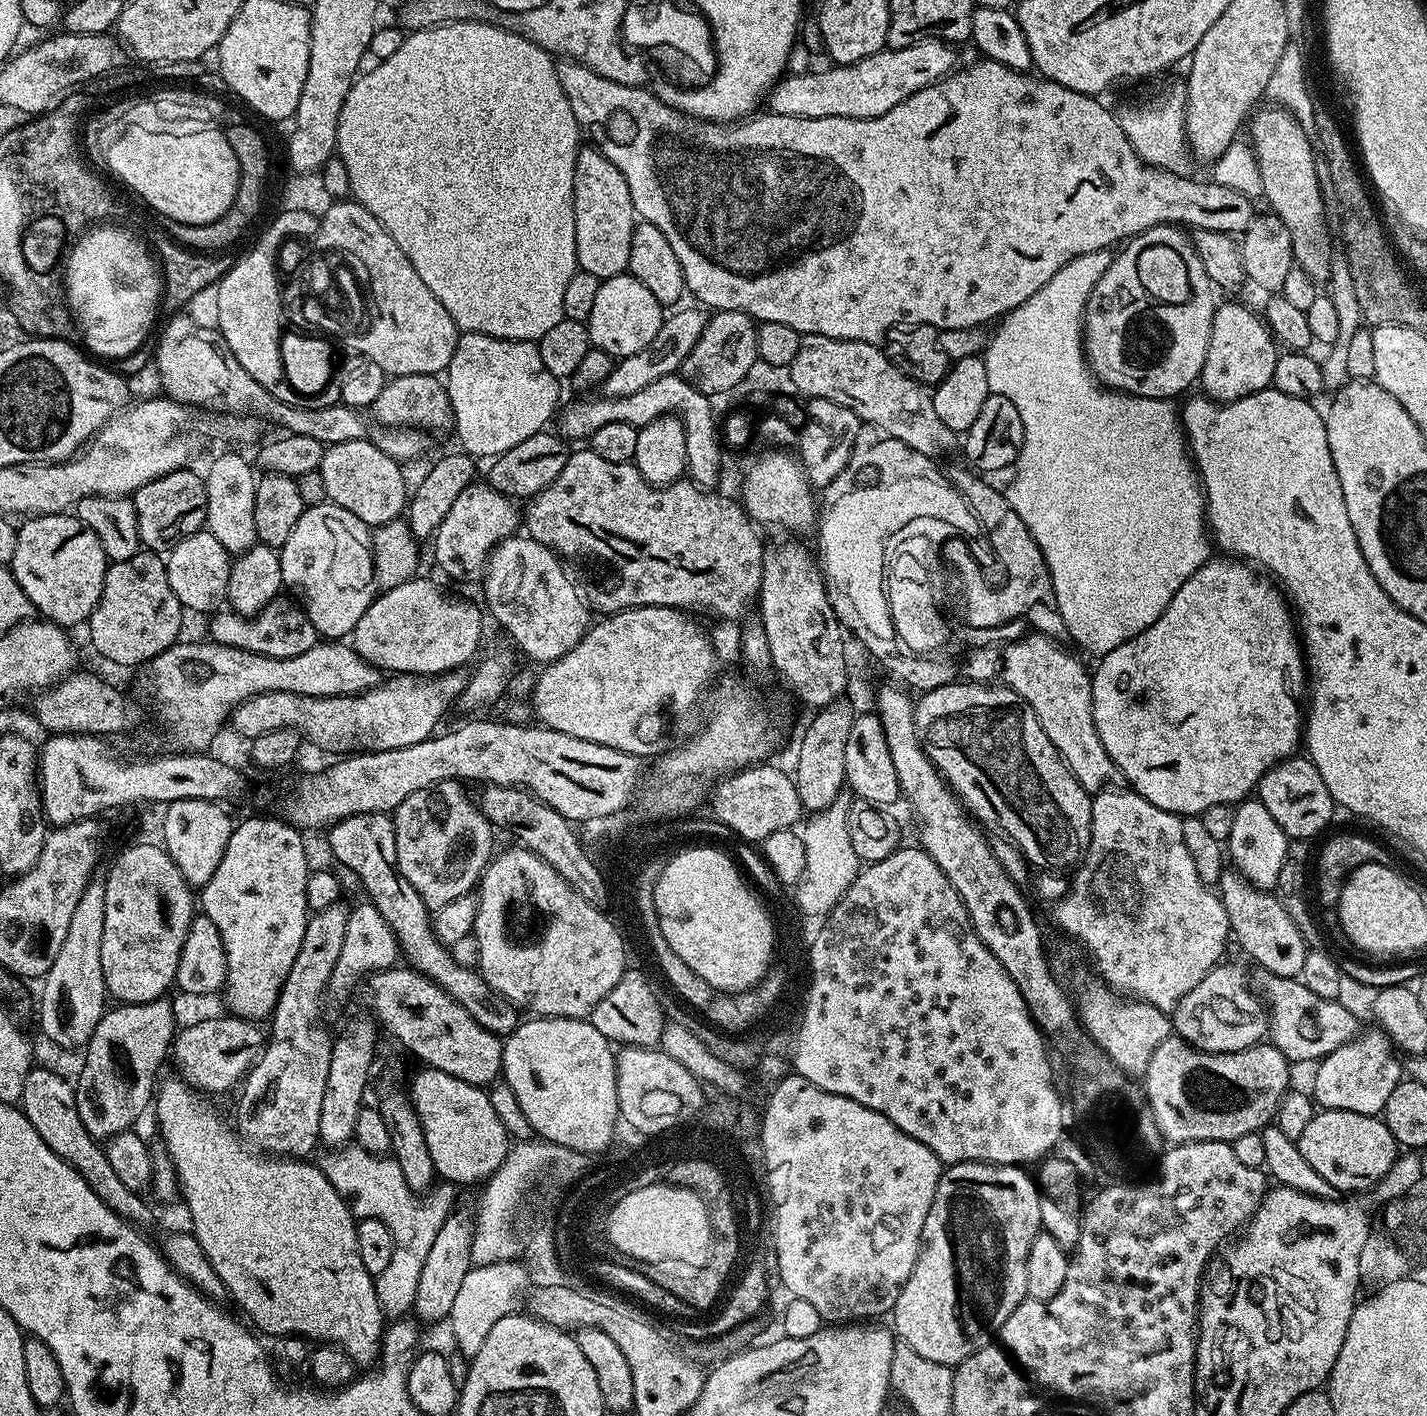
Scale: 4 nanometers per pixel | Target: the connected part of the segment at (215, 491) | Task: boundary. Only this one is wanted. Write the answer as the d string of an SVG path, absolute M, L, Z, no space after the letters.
M224 452L216 457L205 473L207 486L207 518L205 527L231 555L237 556L255 545L257 531L254 529L254 494L256 473L247 460L236 452Z

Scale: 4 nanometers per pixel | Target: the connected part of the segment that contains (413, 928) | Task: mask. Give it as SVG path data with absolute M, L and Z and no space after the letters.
M363 812L362 814L358 814L357 816L350 816L347 820L342 820L339 823L336 823L334 825L331 825L327 829L328 832L328 848L330 851L332 851L332 856L334 859L337 860L338 863L341 864L344 868L349 868L350 871L353 872L354 875L360 876L360 884L362 887L365 888L366 891L368 891L367 899L373 904L374 907L378 910L378 914L382 914L382 918L388 925L390 926L390 930L392 933L396 935L396 940L398 943L400 943L400 950L403 956L403 959L405 960L411 967L415 968L416 971L421 972L424 977L428 980L432 980L433 983L437 984L438 987L440 987L442 990L449 992L453 998L457 1000L458 1003L466 1009L468 1013L470 1013L471 1016L473 1016L474 1019L476 1019L481 1026L483 1026L486 1030L490 1030L491 1032L496 1033L497 1036L504 1038L507 1037L508 1033L512 1031L513 1028L516 1027L518 1023L518 1009L515 1004L511 1004L509 1000L505 1000L504 997L496 995L495 992L493 992L491 986L483 978L480 976L479 971L465 968L463 964L458 963L456 960L452 959L451 951L446 947L444 943L442 943L439 938L436 936L436 932L432 928L432 917L433 913L428 909L428 907L425 906L425 904L422 902L422 898L418 894L418 890L414 890L414 886L410 886L410 882L406 882L406 878L401 874L400 868L396 865L398 862L398 850L396 849L396 843L394 842L394 826L392 825L392 818L391 815L387 812Z

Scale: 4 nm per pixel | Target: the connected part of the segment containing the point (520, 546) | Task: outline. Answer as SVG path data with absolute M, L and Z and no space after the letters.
M517 534L493 548L482 573L487 615L492 615L512 635L513 642L540 666L552 664L574 650L590 627L585 601L582 596L580 601L563 566L561 557L542 542Z

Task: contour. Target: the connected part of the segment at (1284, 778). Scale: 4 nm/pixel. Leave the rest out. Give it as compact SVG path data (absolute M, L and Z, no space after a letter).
M1293 754L1287 760L1279 760L1273 768L1266 770L1254 792L1289 840L1315 841L1315 836L1332 820L1332 795L1326 790L1326 782L1322 782L1322 774L1318 774L1307 755Z

